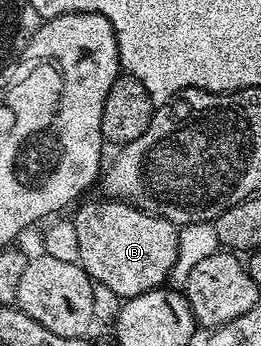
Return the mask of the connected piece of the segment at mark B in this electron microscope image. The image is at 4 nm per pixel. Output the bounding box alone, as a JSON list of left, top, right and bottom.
[71,201,178,300]

